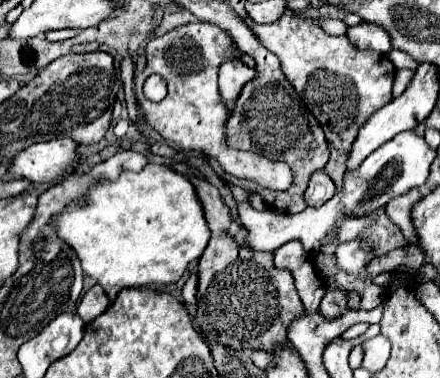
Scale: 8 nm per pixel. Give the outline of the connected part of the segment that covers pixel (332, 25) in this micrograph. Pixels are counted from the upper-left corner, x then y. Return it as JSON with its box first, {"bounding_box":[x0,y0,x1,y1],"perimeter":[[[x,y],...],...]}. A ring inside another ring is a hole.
{"bounding_box":[321,19,347,35],"perimeter":[[[329,19],[325,21],[325,25],[321,25],[325,29],[325,33],[329,35],[343,35],[347,31],[347,25],[341,19]]]}

